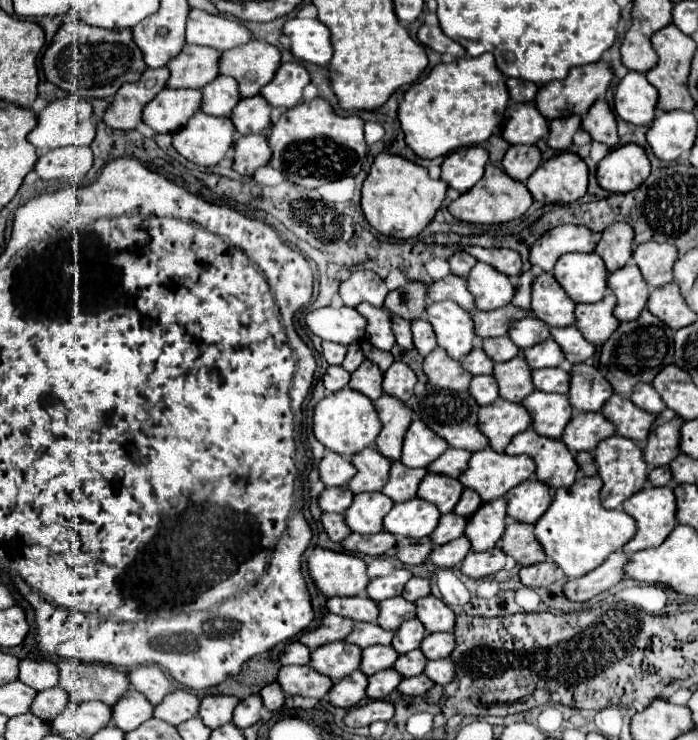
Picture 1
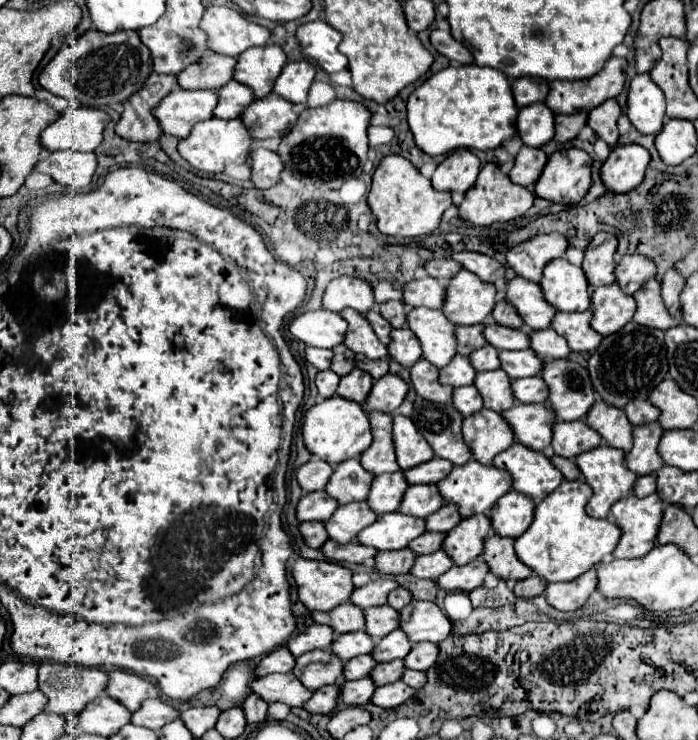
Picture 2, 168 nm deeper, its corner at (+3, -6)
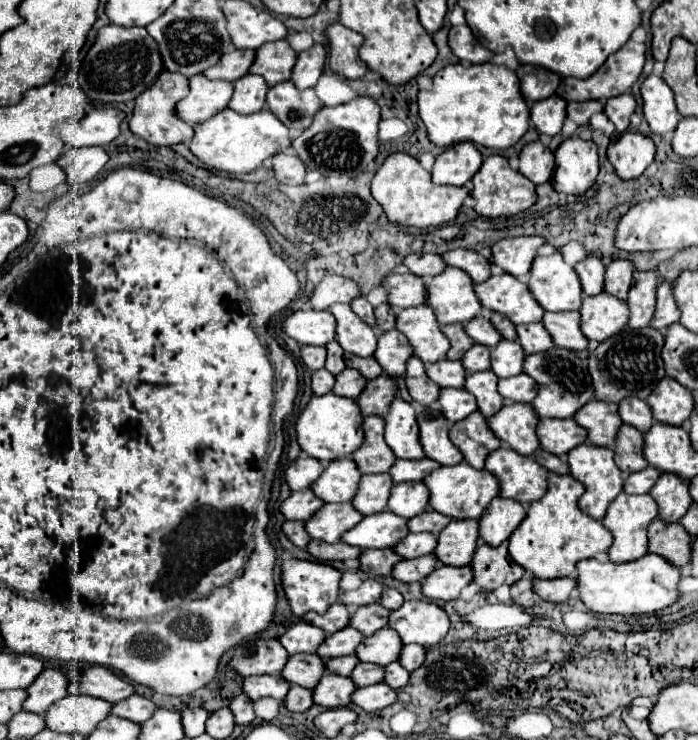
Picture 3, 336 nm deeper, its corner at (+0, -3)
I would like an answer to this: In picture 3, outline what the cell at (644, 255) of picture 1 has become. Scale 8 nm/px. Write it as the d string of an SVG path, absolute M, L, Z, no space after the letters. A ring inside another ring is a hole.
M614 260L606 266L606 276L604 276L604 290L618 300L626 300L628 290L632 286L632 274L634 266L628 260Z

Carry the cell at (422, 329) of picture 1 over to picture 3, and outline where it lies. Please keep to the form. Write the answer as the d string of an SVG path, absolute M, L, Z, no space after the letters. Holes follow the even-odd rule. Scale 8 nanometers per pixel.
M398 330L382 332L378 336L378 348L374 352L374 358L388 376L392 378L402 376L406 372L406 360L410 356L412 356L410 342Z

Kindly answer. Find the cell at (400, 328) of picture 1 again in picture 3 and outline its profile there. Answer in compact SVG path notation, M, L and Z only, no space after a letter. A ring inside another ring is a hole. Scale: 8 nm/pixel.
M358 296L356 300L352 300L352 304L350 304L350 308L352 308L352 312L356 312L356 316L360 316L368 326L372 326L372 328L376 328L376 318L374 318L374 308L370 306L370 302L364 298L364 296Z

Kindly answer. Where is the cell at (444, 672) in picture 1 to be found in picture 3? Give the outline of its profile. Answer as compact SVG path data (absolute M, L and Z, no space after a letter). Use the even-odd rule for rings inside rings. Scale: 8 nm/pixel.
M392 662L384 668L384 682L390 686L390 688L402 688L408 684L408 678L410 674L398 664L398 662Z

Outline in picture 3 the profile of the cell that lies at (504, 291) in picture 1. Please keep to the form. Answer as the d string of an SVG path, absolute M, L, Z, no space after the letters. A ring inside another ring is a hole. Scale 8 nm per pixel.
M444 268L438 276L432 278L432 282L426 286L426 306L430 306L436 314L436 320L440 324L466 324L468 320L476 318L482 310L476 294L474 294L474 282L470 276L460 268Z

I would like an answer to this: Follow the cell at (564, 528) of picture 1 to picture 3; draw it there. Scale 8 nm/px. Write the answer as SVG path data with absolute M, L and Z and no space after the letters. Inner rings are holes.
M548 476L548 492L528 506L526 518L508 538L508 552L516 564L536 578L562 578L576 572L576 562L592 558L598 552L608 552L612 534L602 522L592 520L578 508L578 498L582 494L584 486L572 476Z

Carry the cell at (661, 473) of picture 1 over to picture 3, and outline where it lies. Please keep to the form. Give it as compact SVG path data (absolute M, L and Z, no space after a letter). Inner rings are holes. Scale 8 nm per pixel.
M652 466L640 470L640 472L634 472L630 476L626 476L624 480L624 492L626 494L648 494L650 488L654 486L654 482L658 480L660 472Z

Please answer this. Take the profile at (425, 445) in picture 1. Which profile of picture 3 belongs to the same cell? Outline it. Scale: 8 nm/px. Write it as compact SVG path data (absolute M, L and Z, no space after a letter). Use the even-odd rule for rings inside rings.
M394 398L390 412L384 416L386 422L386 444L392 448L396 458L424 458L424 450L418 442L416 412L410 402Z

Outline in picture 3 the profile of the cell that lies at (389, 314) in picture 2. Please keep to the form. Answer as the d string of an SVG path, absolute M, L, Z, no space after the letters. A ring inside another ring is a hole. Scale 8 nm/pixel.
M380 304L378 308L374 308L374 316L376 316L376 328L380 332L386 332L386 330L392 330L396 326L396 316L390 308L390 304Z

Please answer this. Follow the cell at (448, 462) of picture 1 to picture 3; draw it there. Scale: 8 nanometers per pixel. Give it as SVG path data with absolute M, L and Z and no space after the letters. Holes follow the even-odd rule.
M430 458L396 460L394 466L390 468L390 476L394 482L420 482L436 468L440 468L440 464Z

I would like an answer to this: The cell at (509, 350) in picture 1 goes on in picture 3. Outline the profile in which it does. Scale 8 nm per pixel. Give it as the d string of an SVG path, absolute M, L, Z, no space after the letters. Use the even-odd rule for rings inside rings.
M474 344L464 356L462 356L462 364L464 368L472 374L472 372L482 372L490 368L490 350L482 344Z

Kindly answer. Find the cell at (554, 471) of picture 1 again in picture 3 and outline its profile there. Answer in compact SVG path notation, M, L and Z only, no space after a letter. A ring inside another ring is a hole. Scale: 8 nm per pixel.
M502 446L486 458L484 468L498 478L502 498L512 498L522 502L522 506L528 506L546 494L548 470L540 468L532 456L528 458L508 446Z

